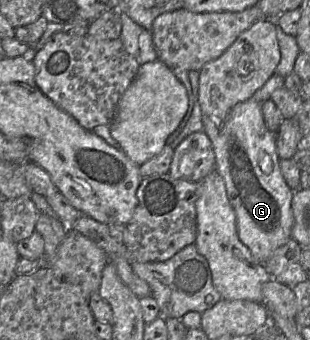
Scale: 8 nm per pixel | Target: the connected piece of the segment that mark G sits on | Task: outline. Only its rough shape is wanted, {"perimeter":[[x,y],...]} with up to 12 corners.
{"perimeter":[[262,103],[222,122],[202,115],[236,214],[259,263],[291,239],[294,191]]}

